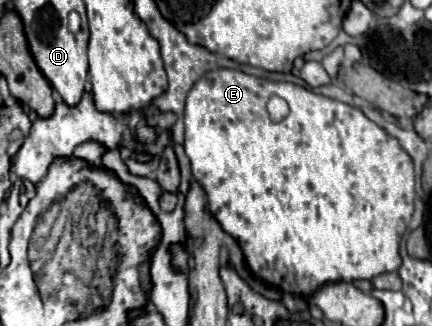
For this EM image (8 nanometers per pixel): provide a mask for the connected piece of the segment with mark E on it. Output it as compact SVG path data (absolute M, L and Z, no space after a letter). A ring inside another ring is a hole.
M218 68L212 72L206 72L188 92L184 108L185 141L184 150L190 159L191 171L194 178L202 184L202 188L208 194L208 208L220 222L220 226L236 238L240 244L244 258L254 274L258 274L264 282L280 288L282 292L296 294L300 298L308 298L318 286L326 282L336 280L370 280L384 272L394 272L400 268L400 240L402 234L412 218L414 212L414 164L408 156L408 152L398 144L396 138L386 134L380 126L376 126L372 120L368 120L358 108L348 106L344 102L314 94L302 86L290 84L290 82L270 82L262 80L250 74L244 74L240 70L228 70ZM272 96L280 96L288 102L290 112L280 122L272 122L268 114L268 100Z

